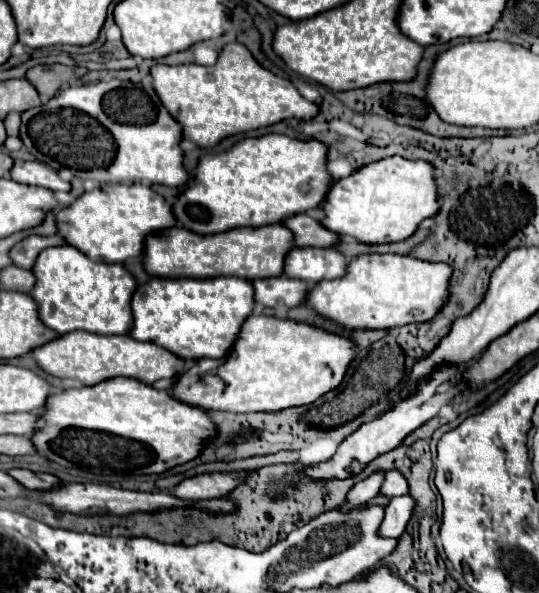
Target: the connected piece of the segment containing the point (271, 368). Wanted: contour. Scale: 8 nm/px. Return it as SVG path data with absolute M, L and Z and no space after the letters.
M252 315L238 337L238 357L198 359L192 369L178 375L172 395L198 409L230 411L230 413L278 413L288 407L312 405L326 393L340 387L350 363L356 357L356 343L350 337L324 331L320 327L298 323L292 319L276 319L266 315Z

